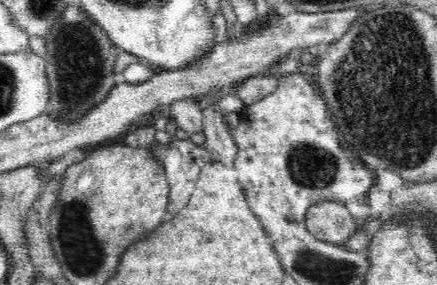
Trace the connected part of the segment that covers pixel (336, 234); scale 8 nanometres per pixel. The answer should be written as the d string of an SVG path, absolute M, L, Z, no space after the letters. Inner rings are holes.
M321 201L311 206L306 227L315 238L336 245L344 245L356 231L353 215L344 203L337 201Z

